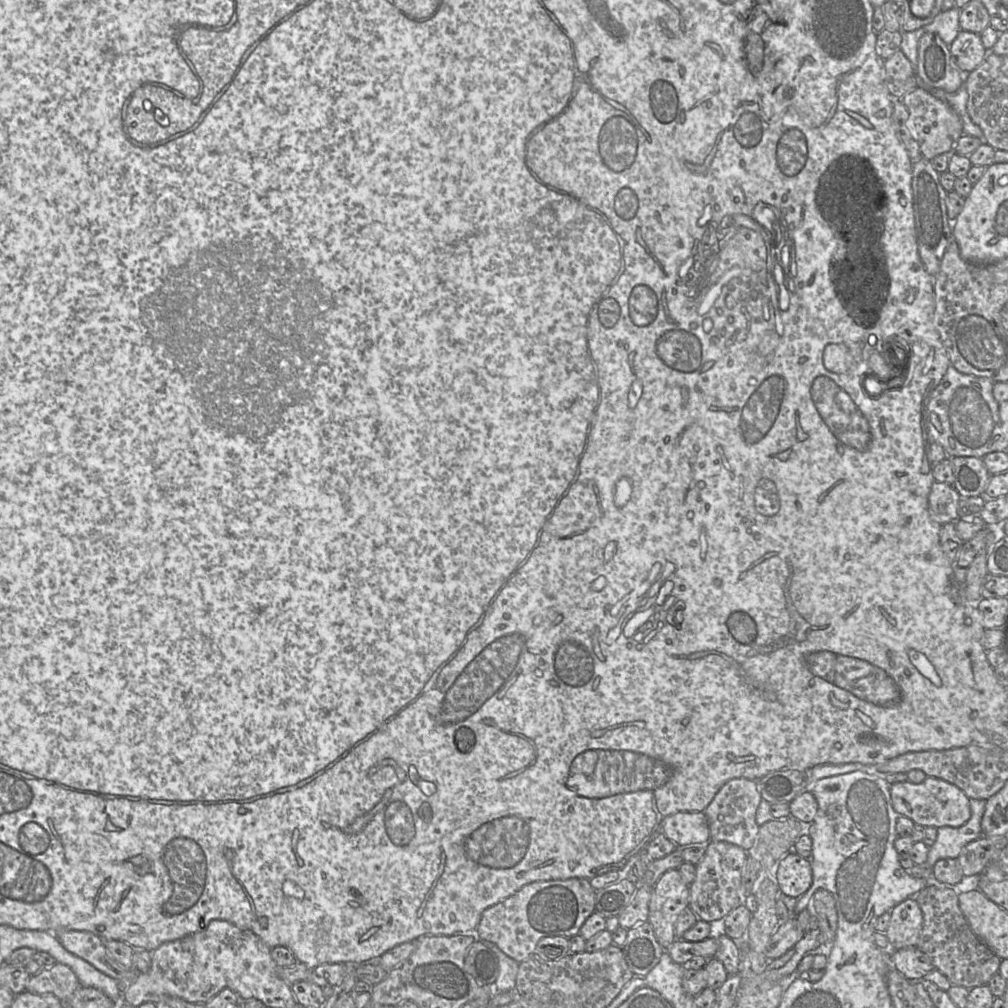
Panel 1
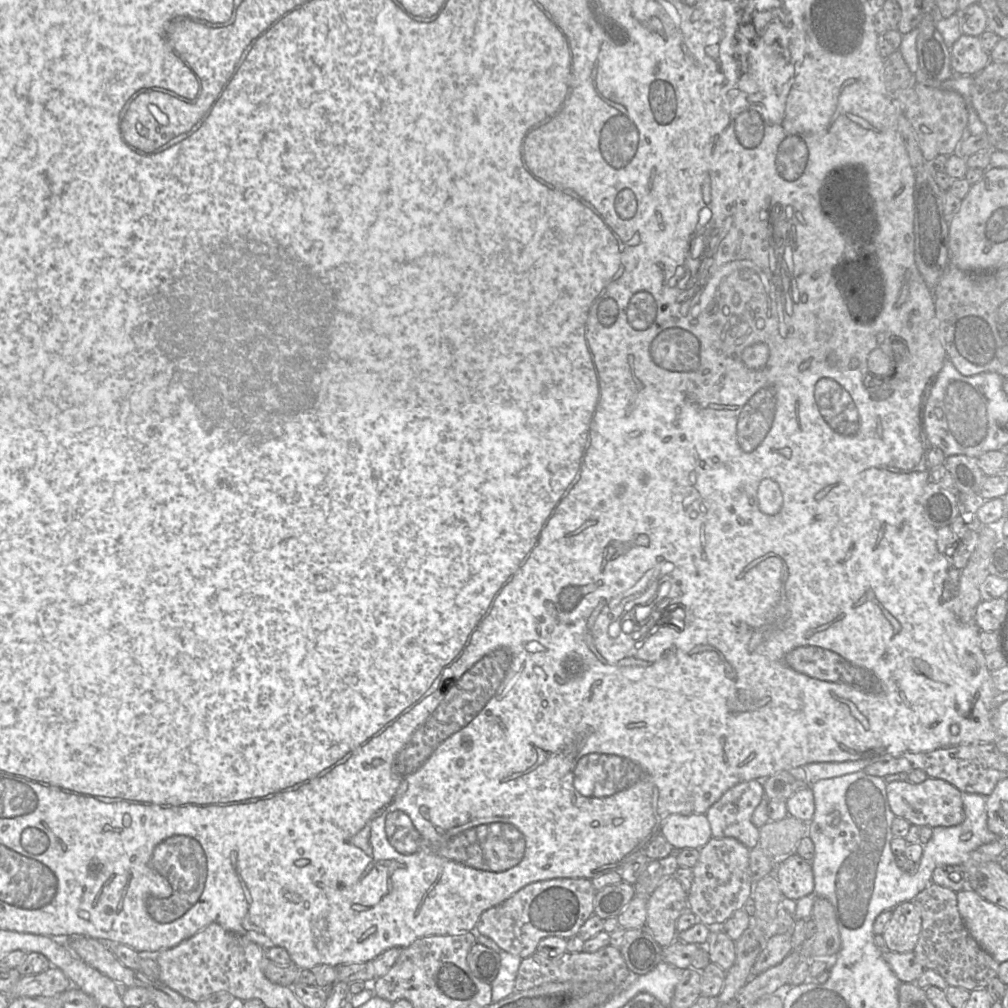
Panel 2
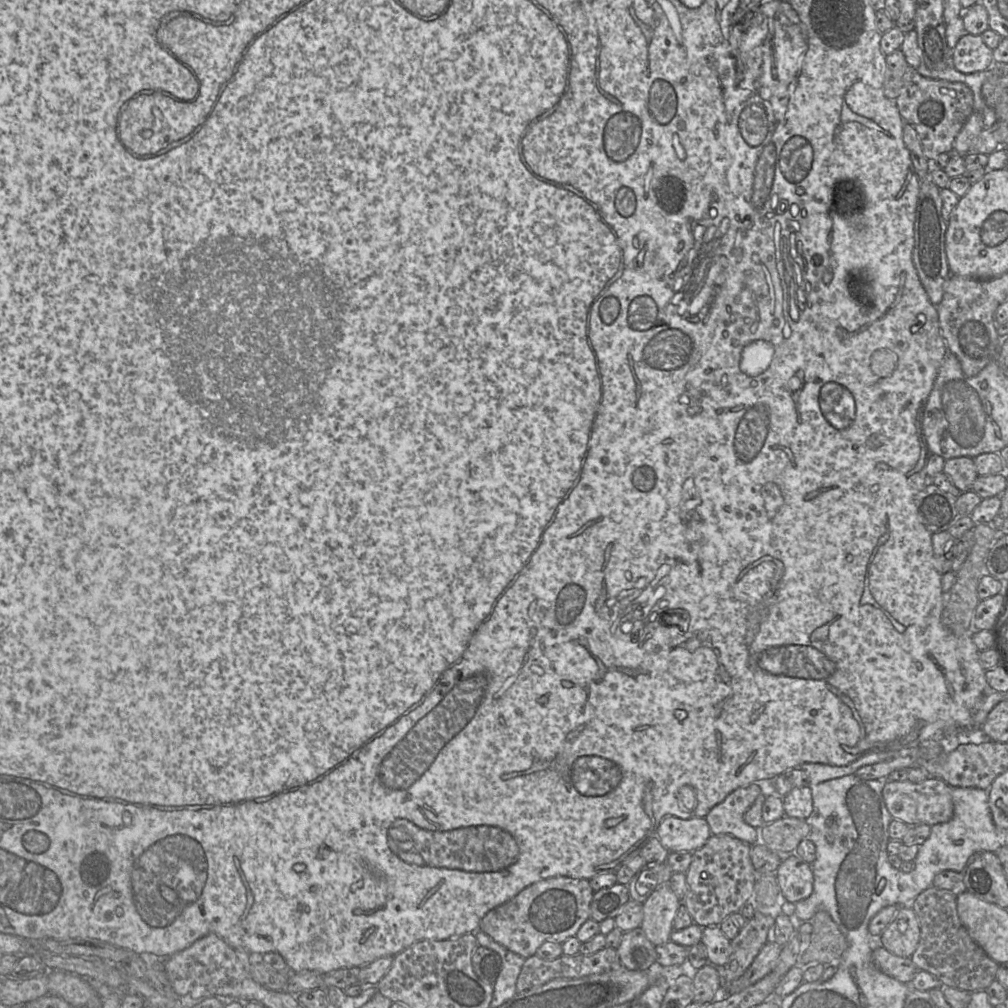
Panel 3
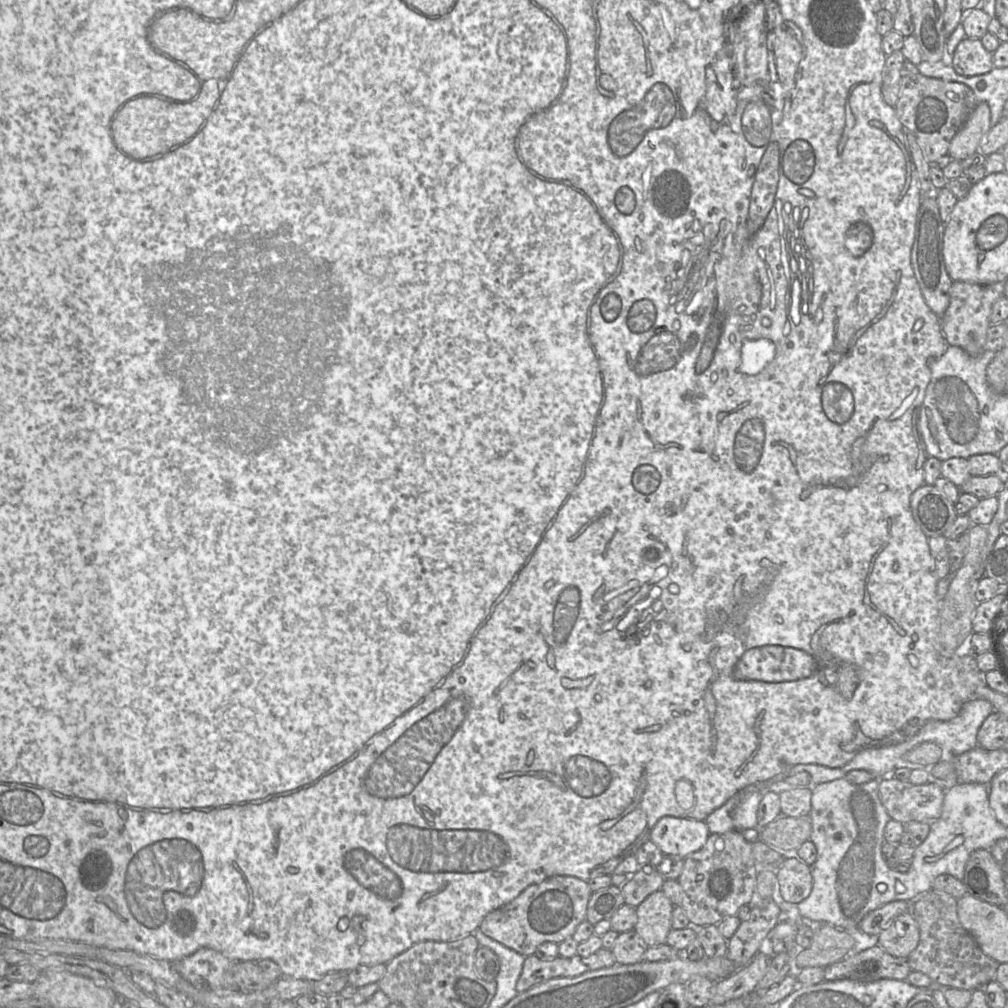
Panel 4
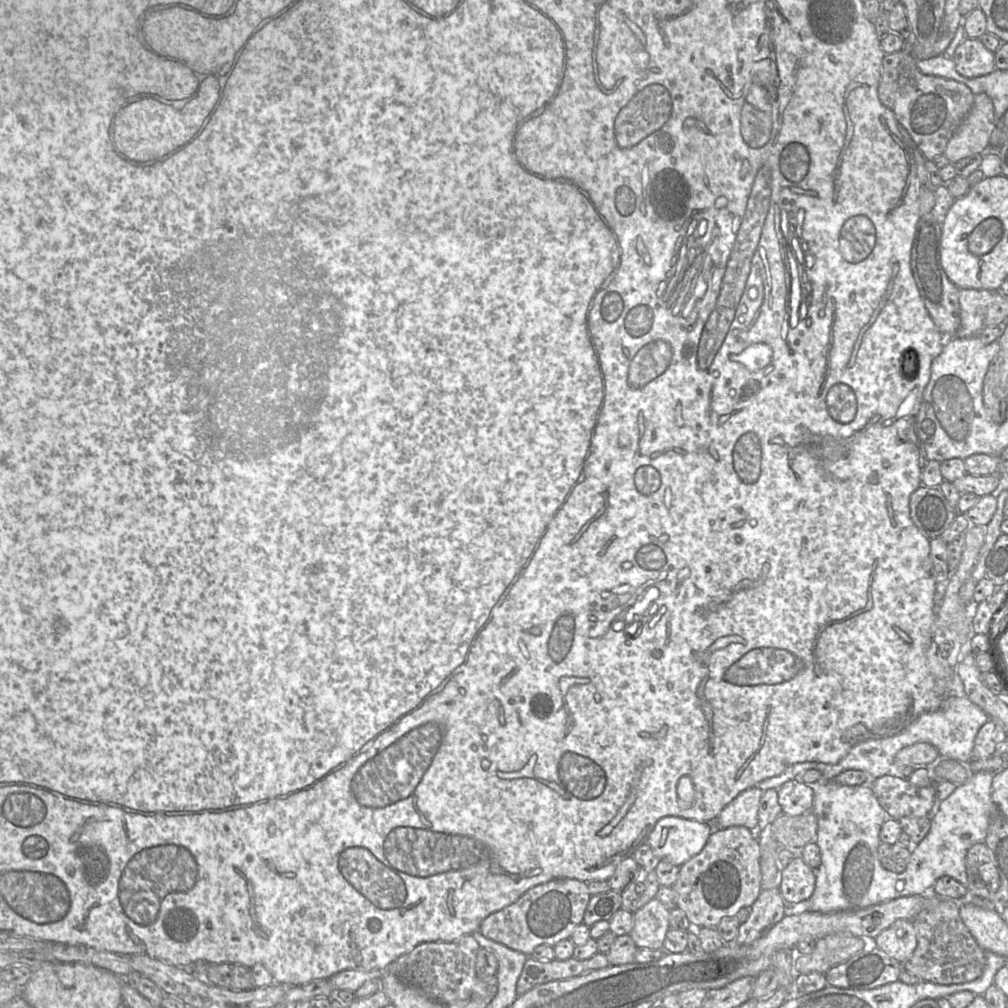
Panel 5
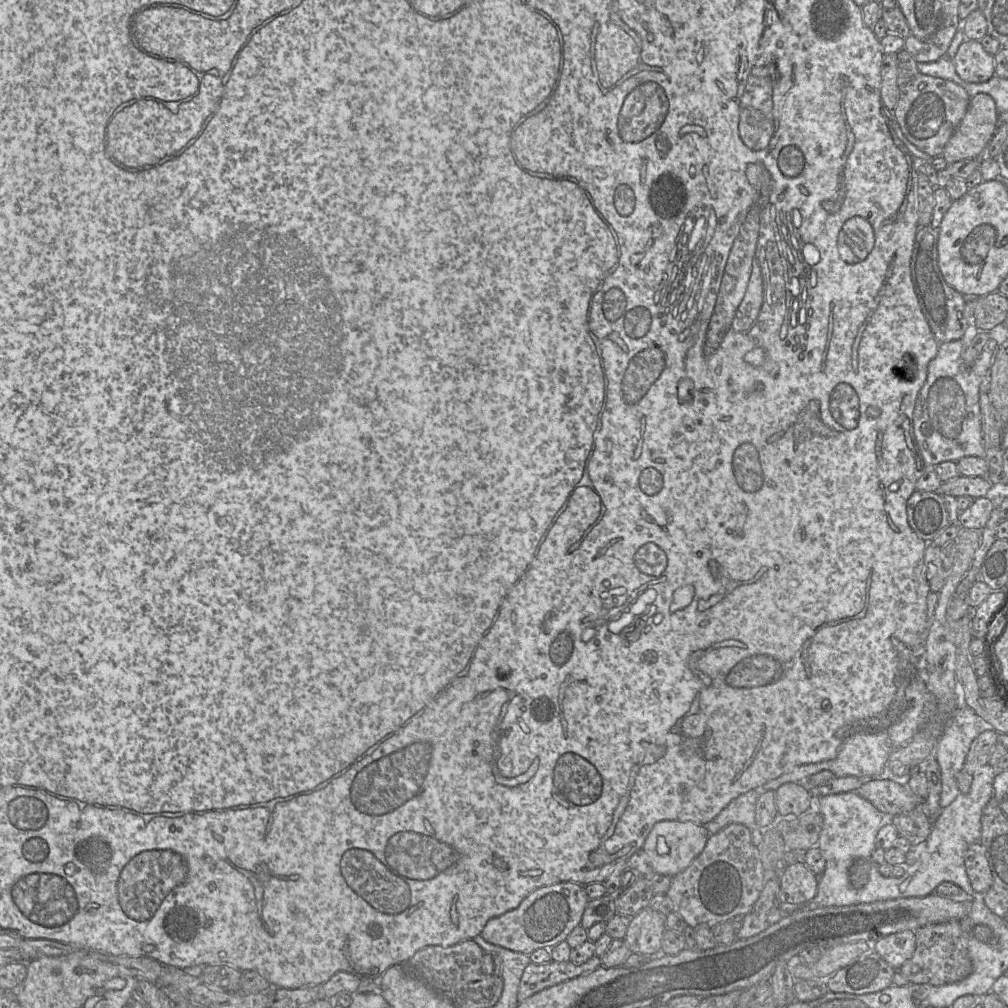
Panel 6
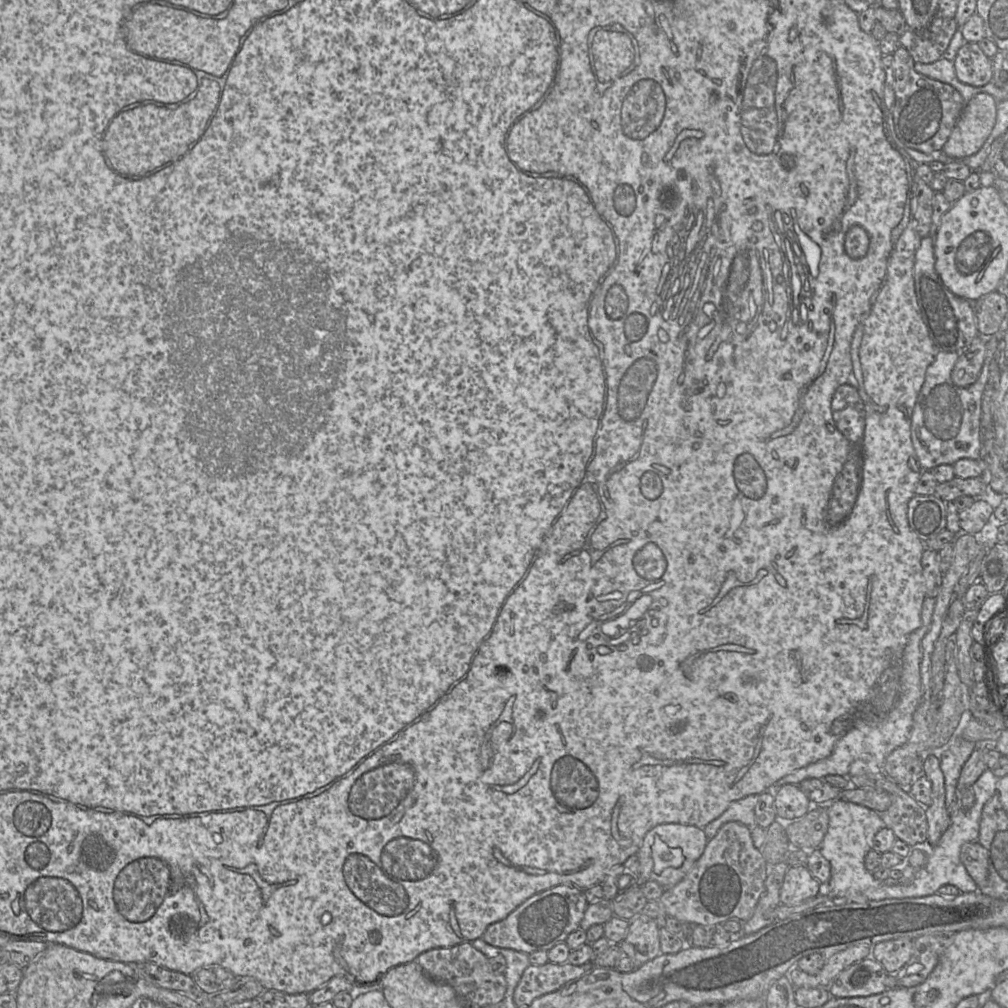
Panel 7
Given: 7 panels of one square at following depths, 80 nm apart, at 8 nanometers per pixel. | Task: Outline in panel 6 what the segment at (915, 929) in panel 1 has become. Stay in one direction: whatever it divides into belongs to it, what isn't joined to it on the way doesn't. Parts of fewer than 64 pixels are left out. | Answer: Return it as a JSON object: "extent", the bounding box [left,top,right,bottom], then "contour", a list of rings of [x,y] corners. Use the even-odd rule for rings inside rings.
{"extent":[873,930,915,971],"contour":[[[904,930],[889,934],[878,939],[873,949],[897,971],[915,952],[915,931]]]}

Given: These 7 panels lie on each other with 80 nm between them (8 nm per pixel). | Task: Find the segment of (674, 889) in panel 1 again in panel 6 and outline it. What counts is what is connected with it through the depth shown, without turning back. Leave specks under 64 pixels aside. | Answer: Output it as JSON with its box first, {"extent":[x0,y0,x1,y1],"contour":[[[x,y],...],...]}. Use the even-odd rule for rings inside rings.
{"extent":[623,906,665,956],"contour":[[[647,906],[629,919],[623,940],[632,953],[658,956],[665,930],[665,915]]]}

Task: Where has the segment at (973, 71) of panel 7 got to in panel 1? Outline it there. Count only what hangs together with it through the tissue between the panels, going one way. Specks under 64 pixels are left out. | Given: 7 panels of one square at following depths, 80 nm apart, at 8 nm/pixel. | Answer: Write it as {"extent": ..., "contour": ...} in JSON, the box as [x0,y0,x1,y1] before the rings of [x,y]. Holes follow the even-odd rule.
{"extent":[950,29,988,73],"contour":[[[962,29],[950,45],[953,64],[963,73],[970,73],[980,66],[988,52],[980,34]]]}

